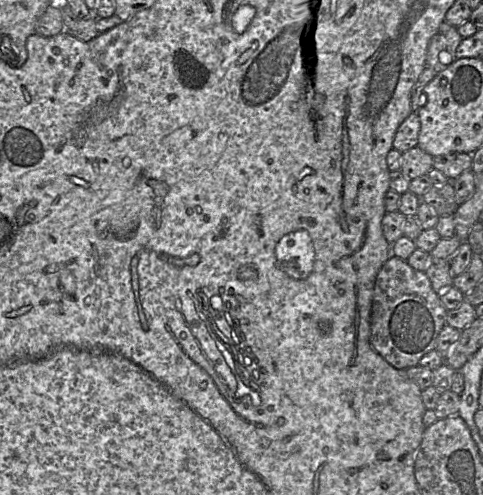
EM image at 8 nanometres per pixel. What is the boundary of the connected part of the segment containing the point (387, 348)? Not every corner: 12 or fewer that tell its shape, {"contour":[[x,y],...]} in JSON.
{"contour":[[393,255],[375,281],[371,346],[394,368],[436,349],[447,312]]}

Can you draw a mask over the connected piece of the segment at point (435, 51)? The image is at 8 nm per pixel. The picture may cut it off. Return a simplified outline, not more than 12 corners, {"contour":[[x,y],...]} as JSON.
{"contour":[[443,21],[429,42],[426,66],[436,73],[457,59],[457,28]]}

